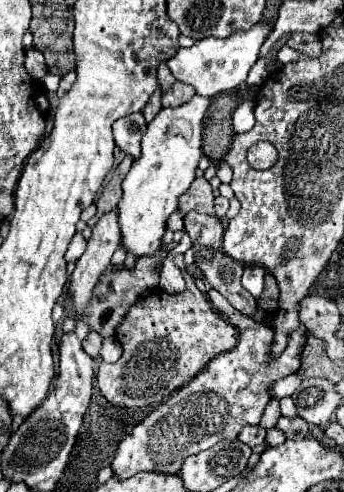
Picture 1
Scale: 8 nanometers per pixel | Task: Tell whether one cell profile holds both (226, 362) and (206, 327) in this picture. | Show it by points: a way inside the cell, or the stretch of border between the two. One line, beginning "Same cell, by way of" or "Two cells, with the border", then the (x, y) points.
Two cells, with the border (200, 372), (209, 364), (211, 359), (233, 349), (237, 345), (239, 338), (238, 329), (233, 327), (227, 319), (222, 318), (208, 300)

